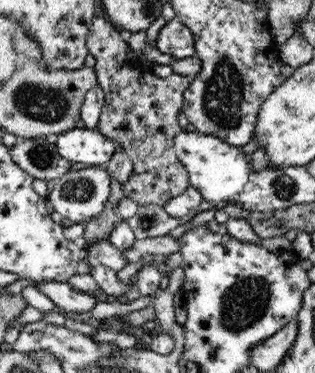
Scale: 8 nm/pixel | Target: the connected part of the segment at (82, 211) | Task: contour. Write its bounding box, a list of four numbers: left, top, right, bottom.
[46,167,111,226]

